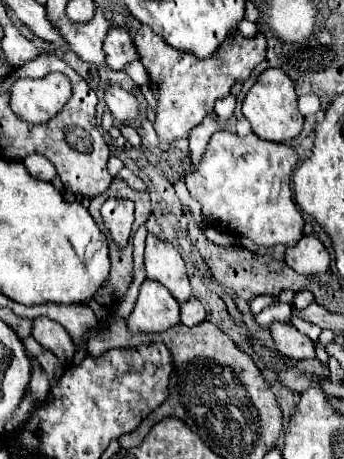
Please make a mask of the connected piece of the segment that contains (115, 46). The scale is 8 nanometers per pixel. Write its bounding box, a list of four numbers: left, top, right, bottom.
[103,28,141,70]

